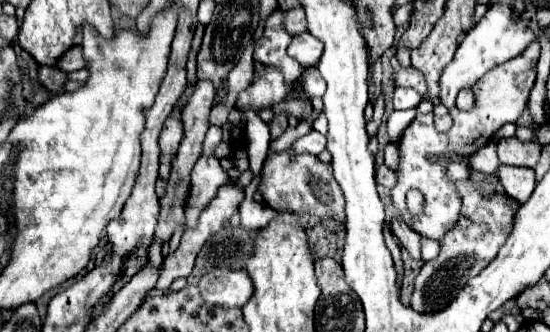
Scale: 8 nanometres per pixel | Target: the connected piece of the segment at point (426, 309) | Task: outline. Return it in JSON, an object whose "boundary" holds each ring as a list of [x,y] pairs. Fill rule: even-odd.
{"boundary":[[[467,180],[457,182],[457,190],[463,196],[461,216],[457,224],[441,240],[439,256],[431,262],[425,262],[419,276],[415,278],[411,308],[417,310],[419,314],[433,314],[437,310],[445,310],[445,306],[453,302],[453,298],[465,286],[465,282],[477,276],[497,256],[497,250],[505,244],[505,240],[511,234],[513,216],[515,210],[519,208],[517,202],[509,202],[501,194],[481,198],[481,194],[473,190]]]}

